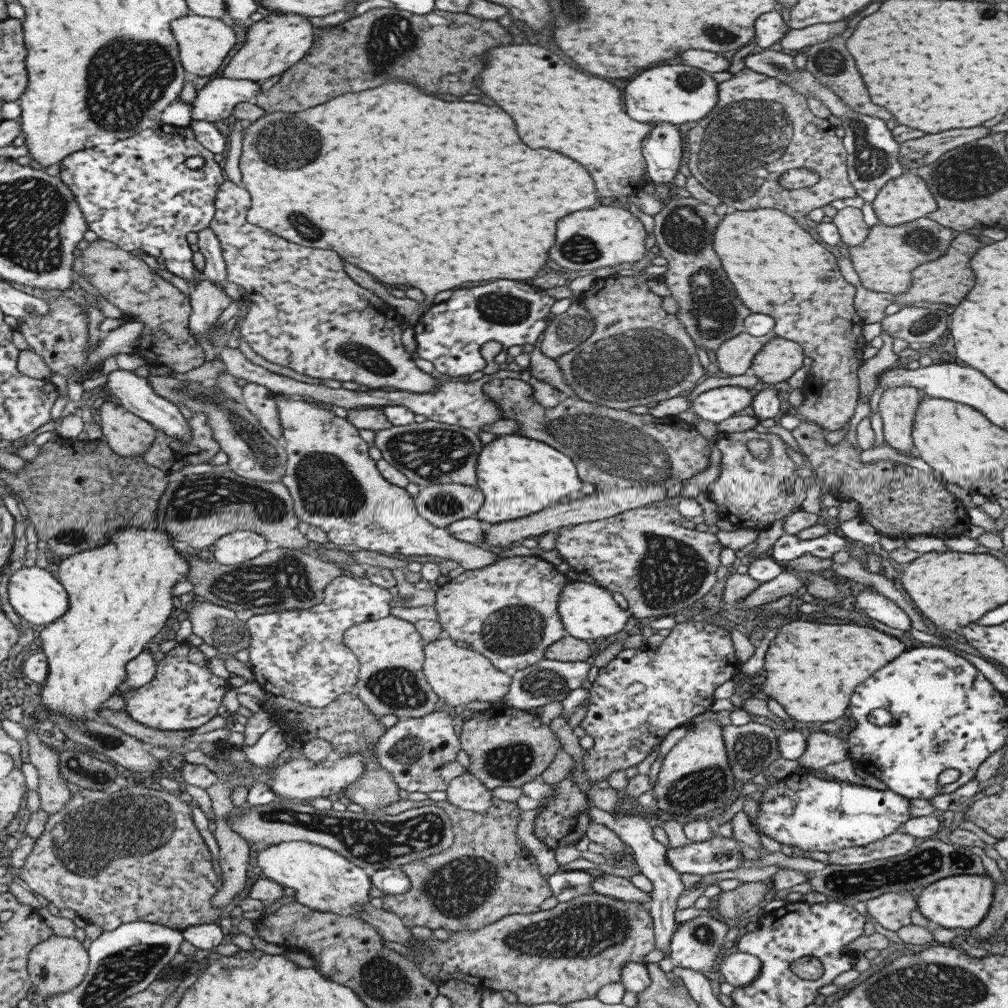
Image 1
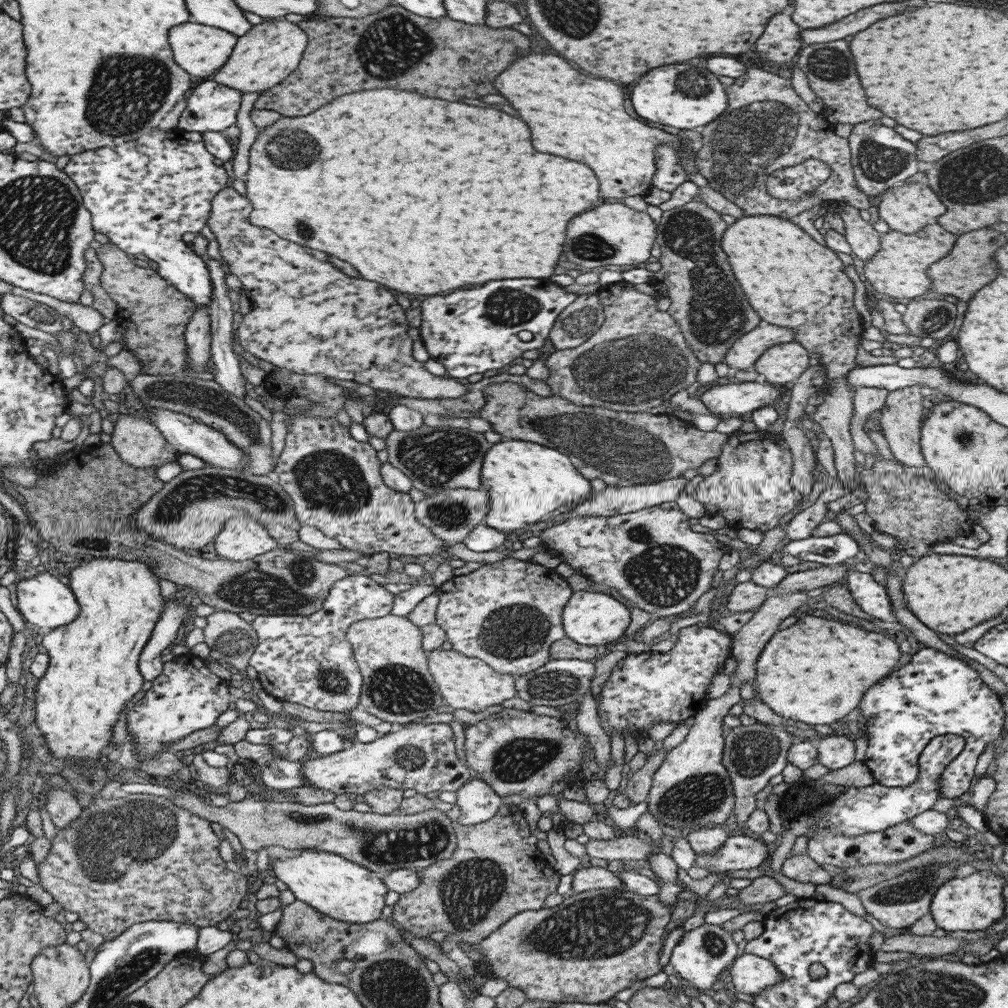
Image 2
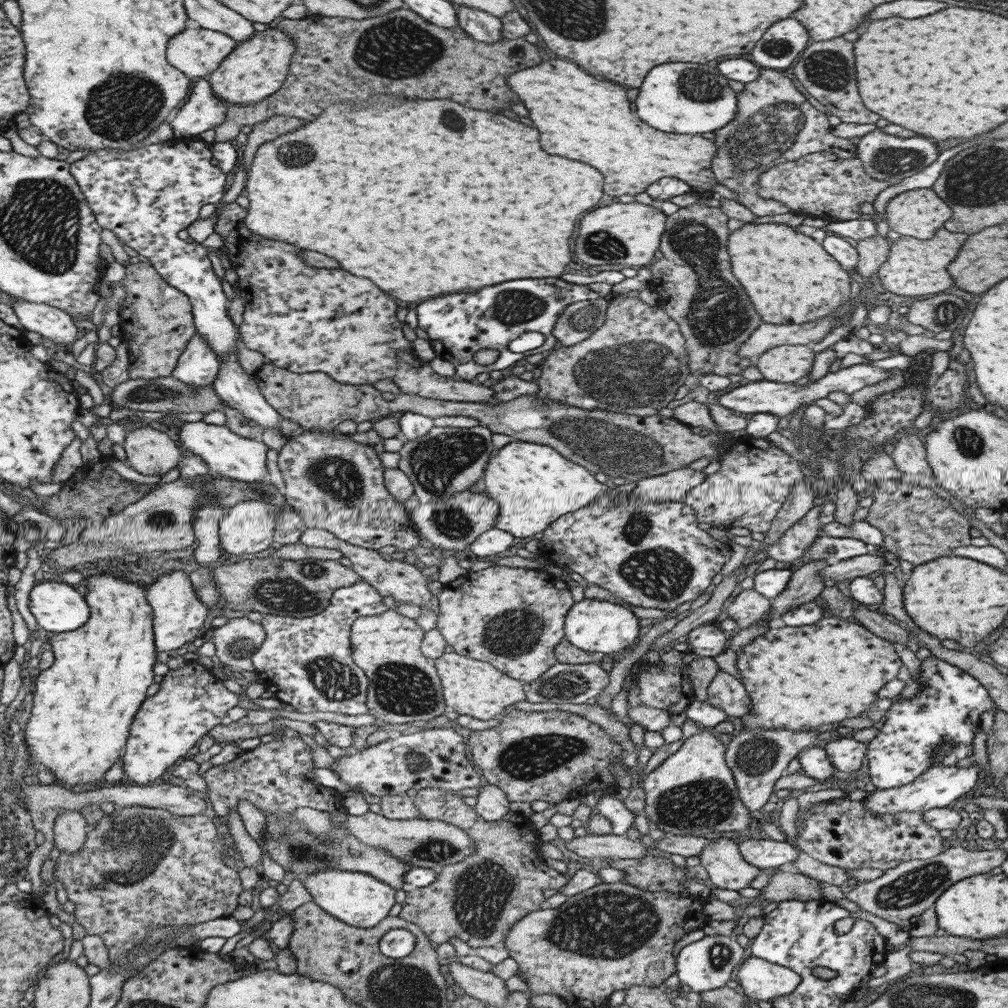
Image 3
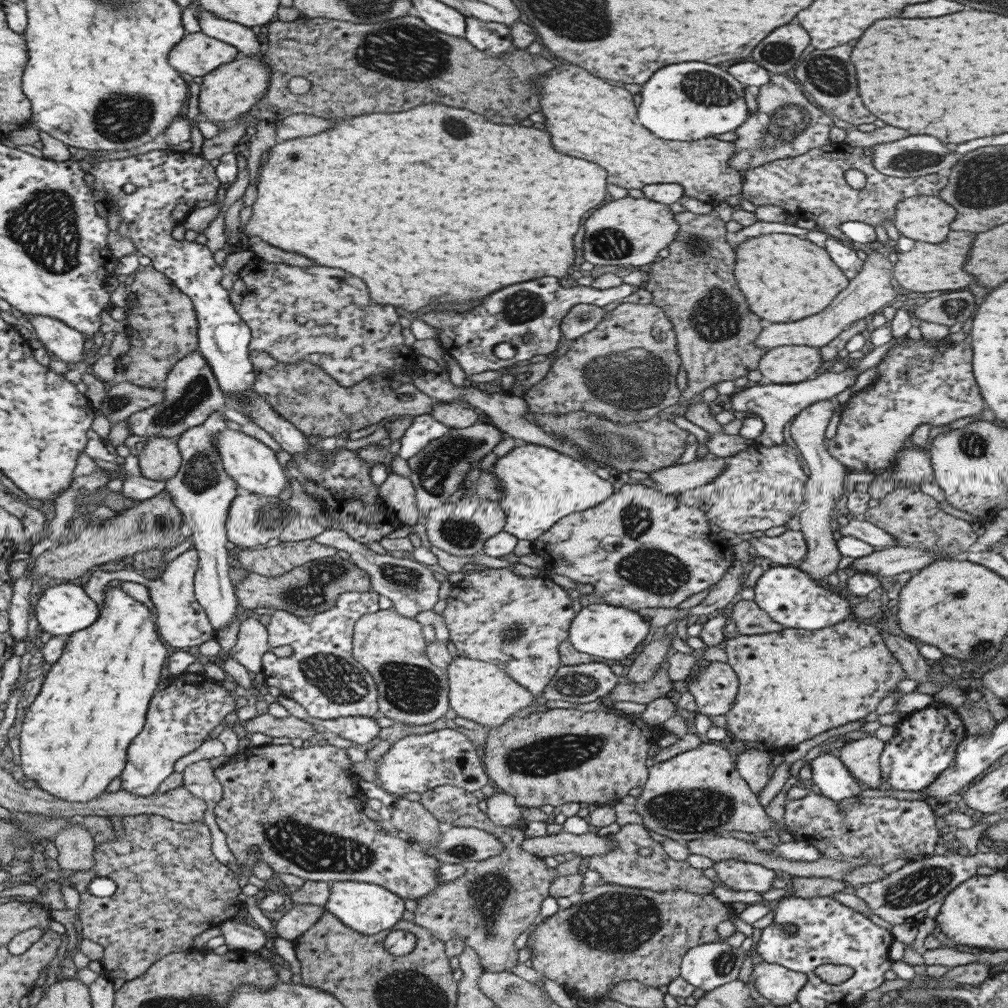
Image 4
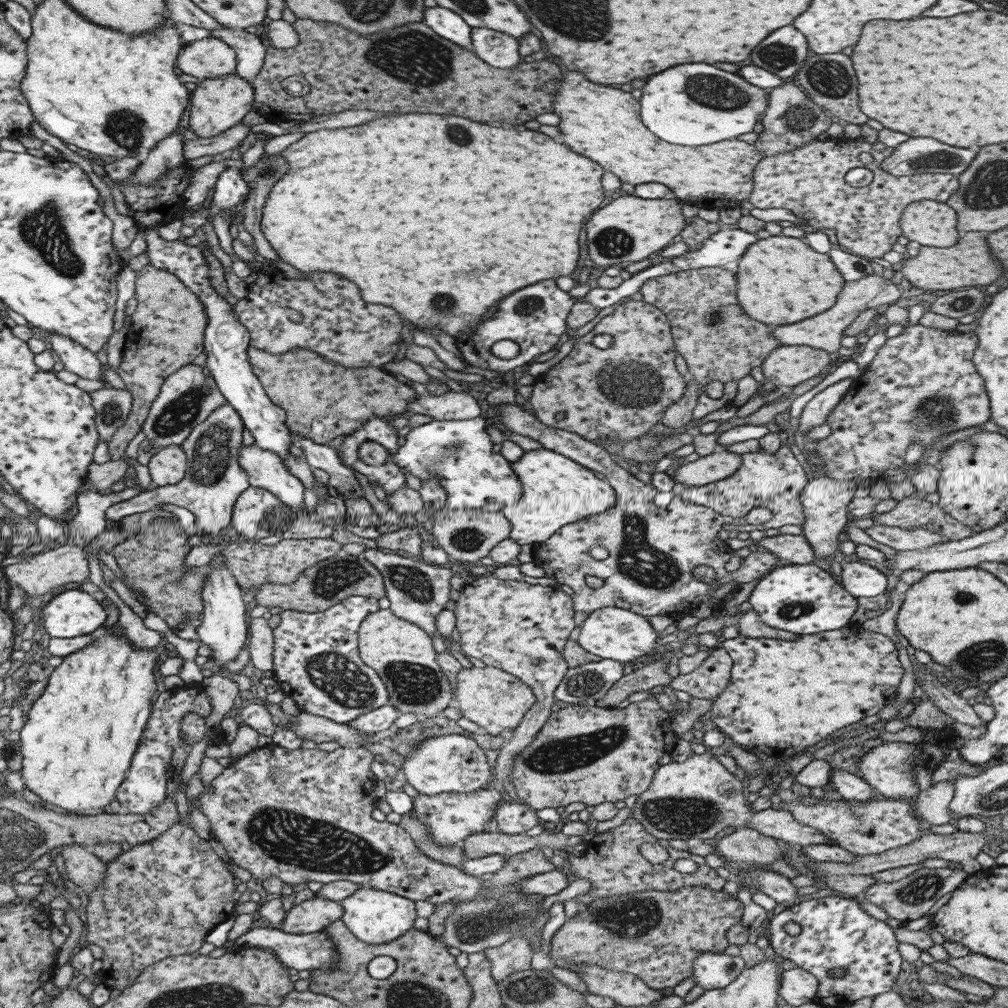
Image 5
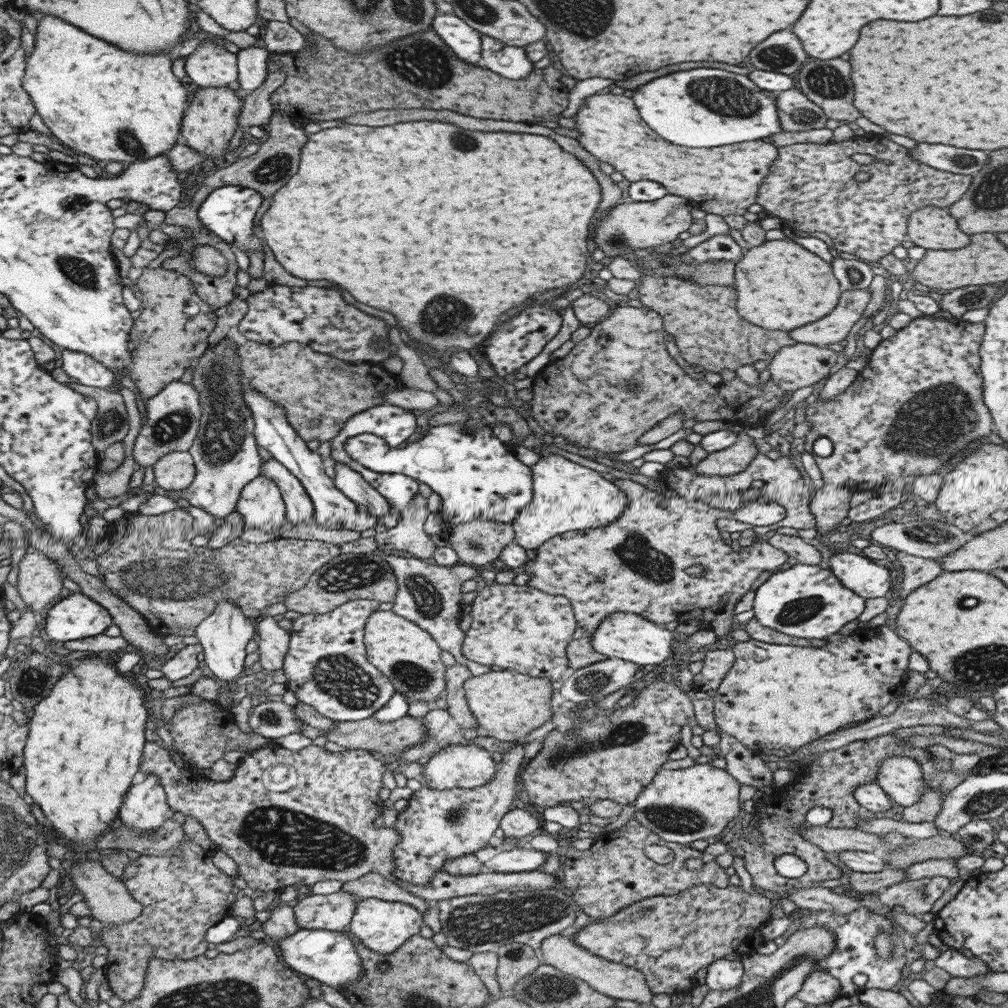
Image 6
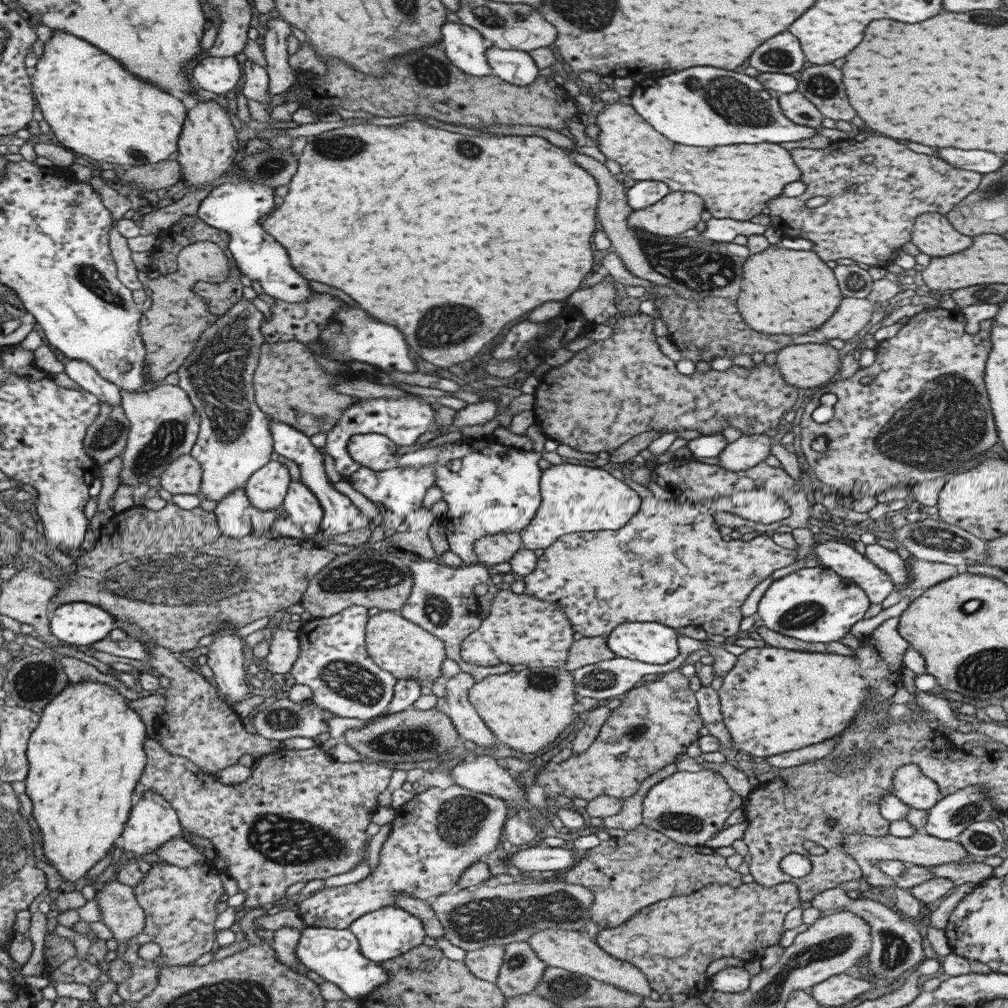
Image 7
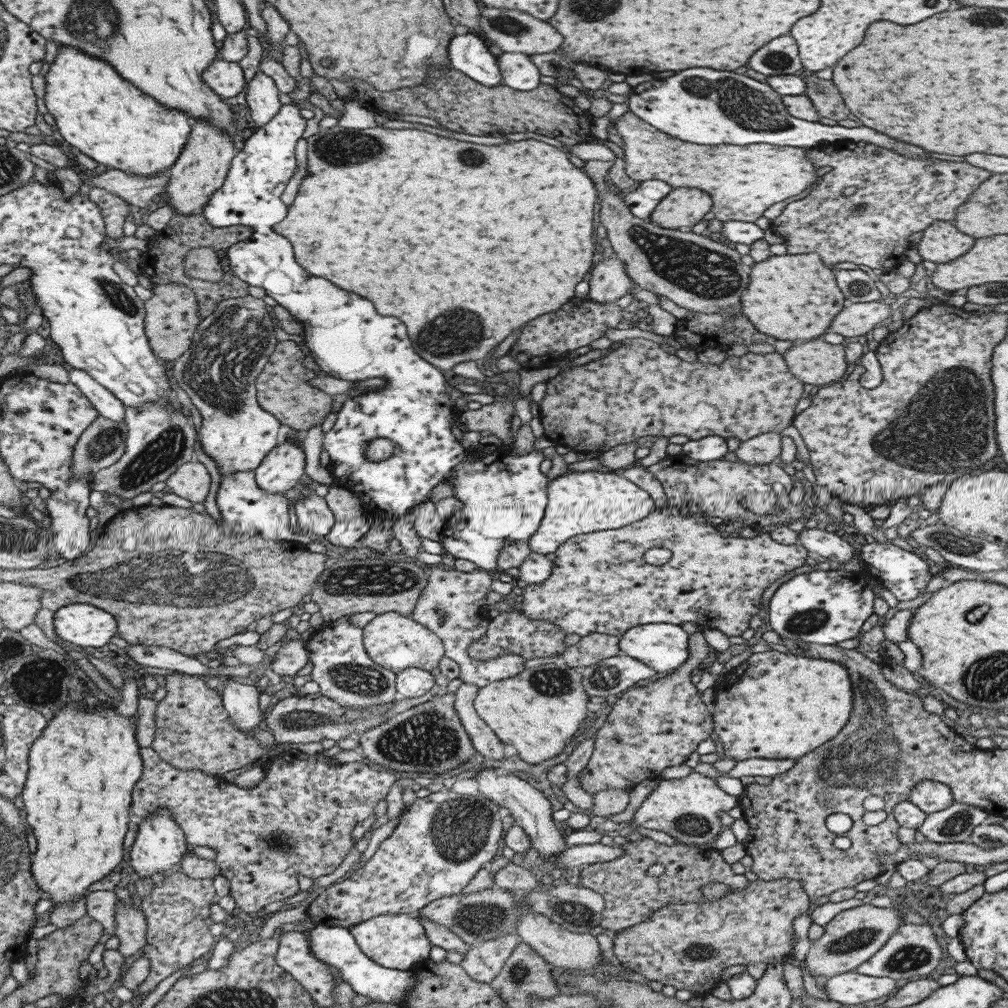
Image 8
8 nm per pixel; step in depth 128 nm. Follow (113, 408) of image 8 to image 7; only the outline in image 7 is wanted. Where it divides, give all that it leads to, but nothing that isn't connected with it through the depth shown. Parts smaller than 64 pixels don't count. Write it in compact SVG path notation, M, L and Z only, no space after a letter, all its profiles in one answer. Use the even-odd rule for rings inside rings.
M66 359L63 362L63 367L62 372L68 379L77 384L79 389L93 394L100 404L107 404L111 408L120 405L121 397L119 397L120 393L117 385L101 378L87 362Z

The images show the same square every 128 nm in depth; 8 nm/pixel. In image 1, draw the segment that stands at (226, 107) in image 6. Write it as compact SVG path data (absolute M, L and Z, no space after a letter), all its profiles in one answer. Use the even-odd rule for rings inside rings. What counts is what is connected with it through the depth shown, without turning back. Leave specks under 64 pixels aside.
M270 14L255 22L250 22L246 39L223 67L221 77L264 82L267 78L285 72L297 60L303 58L314 43L313 25L303 15Z

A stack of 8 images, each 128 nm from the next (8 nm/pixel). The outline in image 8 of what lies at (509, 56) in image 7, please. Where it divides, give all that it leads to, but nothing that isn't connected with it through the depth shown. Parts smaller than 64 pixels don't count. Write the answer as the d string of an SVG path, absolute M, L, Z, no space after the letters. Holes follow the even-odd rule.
M502 52L496 57L501 85L515 90L531 90L539 82L540 72L527 55Z

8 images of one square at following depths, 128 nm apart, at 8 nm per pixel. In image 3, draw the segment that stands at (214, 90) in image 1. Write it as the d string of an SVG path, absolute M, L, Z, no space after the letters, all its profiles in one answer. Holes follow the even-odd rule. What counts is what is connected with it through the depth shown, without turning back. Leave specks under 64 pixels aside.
M198 79L192 85L189 98L179 109L175 109L175 116L168 122L175 139L196 138L201 132L211 130L225 121L227 103L213 94L206 79Z

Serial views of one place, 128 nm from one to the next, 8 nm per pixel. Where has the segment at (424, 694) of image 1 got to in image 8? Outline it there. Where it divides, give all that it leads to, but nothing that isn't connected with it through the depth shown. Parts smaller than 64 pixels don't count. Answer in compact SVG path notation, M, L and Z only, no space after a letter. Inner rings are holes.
M396 613L376 615L362 628L362 645L369 658L385 670L398 673L406 668L420 668L429 672L444 657L442 640L430 630L417 624L409 616Z

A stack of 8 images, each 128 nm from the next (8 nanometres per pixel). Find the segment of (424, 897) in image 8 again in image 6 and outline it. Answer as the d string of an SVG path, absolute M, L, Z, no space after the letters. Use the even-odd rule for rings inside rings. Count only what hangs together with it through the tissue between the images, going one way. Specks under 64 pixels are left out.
M529 736L513 743L496 767L493 780L472 789L451 788L431 790L421 787L413 791L405 809L395 818L392 830L398 832L399 843L393 847L396 867L395 880L407 882L411 886L427 886L435 872L441 872L442 864L449 859L474 854L493 836L499 822L508 812L508 805L516 794L514 778L523 761L523 750L530 741ZM339 890L326 895L309 895L293 907L299 929L343 931L353 916L354 904L363 898Z

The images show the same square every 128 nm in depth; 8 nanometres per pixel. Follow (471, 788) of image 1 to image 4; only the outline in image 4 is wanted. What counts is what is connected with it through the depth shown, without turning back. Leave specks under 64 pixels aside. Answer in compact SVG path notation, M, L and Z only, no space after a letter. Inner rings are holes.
M496 789L496 793L485 798L485 815L495 826L511 826L511 824L523 825L520 814L521 808L516 804L514 798Z

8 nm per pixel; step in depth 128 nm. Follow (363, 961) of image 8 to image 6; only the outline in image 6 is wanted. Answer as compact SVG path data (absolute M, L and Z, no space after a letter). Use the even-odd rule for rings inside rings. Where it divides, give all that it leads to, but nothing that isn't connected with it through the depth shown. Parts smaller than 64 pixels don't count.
M299 929L289 936L269 942L283 963L293 971L315 978L319 982L340 990L348 982L353 982L362 973L357 951L343 931Z

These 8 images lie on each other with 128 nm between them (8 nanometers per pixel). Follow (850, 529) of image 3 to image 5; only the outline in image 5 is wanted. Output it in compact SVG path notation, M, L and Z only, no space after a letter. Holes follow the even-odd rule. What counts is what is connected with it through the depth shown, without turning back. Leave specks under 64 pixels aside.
M874 524L864 529L865 534L896 551L921 550L942 543L944 538L938 532L929 532L924 528L899 528Z

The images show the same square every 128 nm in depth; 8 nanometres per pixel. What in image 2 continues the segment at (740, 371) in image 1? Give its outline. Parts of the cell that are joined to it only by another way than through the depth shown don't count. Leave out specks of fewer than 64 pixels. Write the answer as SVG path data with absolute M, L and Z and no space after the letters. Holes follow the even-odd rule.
M767 323L767 326L757 326L755 329L745 332L741 338L737 338L731 348L725 353L725 365L733 371L750 370L761 353L767 348L785 342L793 342L793 329L785 329L784 326L775 326Z

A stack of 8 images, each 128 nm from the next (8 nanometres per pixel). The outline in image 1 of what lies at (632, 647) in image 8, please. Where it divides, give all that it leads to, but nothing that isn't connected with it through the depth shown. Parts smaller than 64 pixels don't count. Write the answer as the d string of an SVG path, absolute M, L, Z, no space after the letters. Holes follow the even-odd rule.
M567 581L563 585L557 599L557 613L566 633L586 642L599 642L606 636L619 632L629 617L614 594L597 584L583 581Z

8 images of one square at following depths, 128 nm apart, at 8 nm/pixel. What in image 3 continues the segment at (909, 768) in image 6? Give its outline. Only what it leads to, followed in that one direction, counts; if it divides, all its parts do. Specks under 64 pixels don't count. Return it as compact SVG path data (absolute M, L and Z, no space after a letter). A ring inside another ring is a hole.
M854 739L833 740L824 744L830 764L839 772L853 773L861 768L866 745Z

